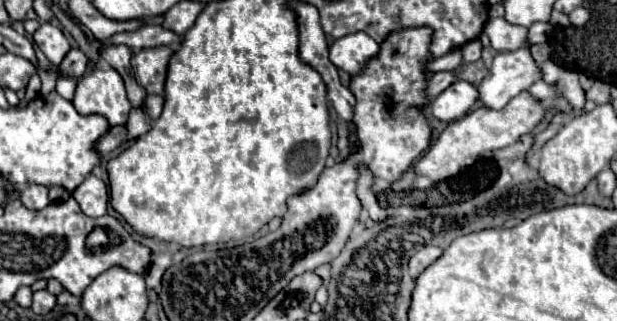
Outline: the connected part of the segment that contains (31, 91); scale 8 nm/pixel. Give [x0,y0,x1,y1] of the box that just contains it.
[19,73,41,106]

